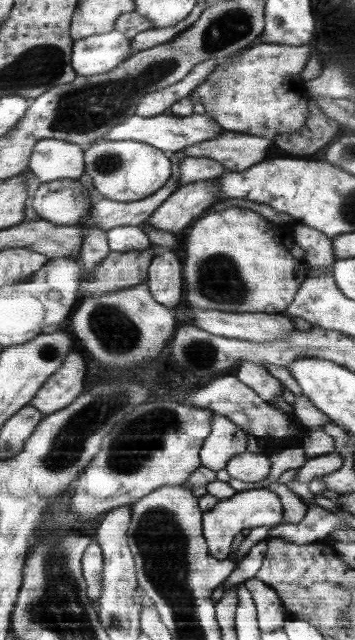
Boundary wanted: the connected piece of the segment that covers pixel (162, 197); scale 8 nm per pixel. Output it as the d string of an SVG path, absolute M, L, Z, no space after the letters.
M180 150L172 154L170 160L174 163L173 178L156 194L150 195L150 198L136 202L118 202L114 199L99 197L92 216L84 221L85 237L94 226L101 227L108 232L115 227L122 227L123 225L142 226L146 221L149 221L158 207L166 202L170 195L178 191L178 173L181 173L178 166L184 158L186 155Z

